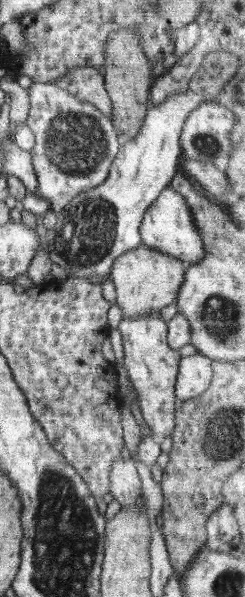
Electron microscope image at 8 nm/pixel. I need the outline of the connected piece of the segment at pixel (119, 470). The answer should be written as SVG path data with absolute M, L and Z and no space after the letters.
M119 456L113 461L110 480L112 481L110 494L119 501L121 506L137 503L137 499L141 499L143 495L141 479L139 479L132 457Z

